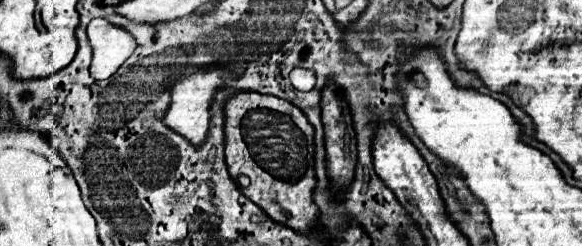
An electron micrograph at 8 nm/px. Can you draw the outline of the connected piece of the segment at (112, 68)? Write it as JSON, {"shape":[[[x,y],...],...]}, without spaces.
{"shape":[[[95,18],[87,26],[87,36],[93,48],[91,74],[95,80],[107,80],[135,52],[137,42],[129,30],[115,26],[105,18]]]}

